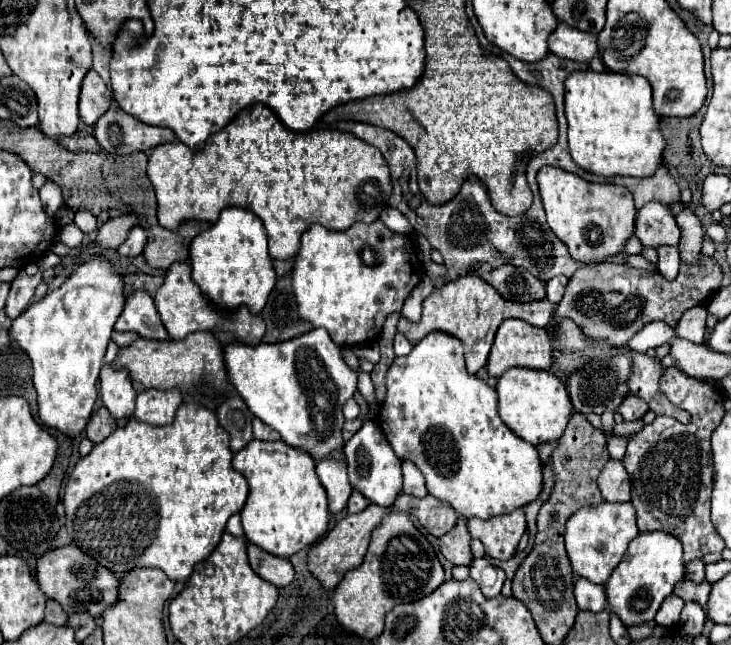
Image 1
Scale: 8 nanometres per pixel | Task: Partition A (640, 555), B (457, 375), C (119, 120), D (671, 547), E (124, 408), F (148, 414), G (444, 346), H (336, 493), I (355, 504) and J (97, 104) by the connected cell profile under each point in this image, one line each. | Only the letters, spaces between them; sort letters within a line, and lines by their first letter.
A D
B G
C
E
F
H
I
J

